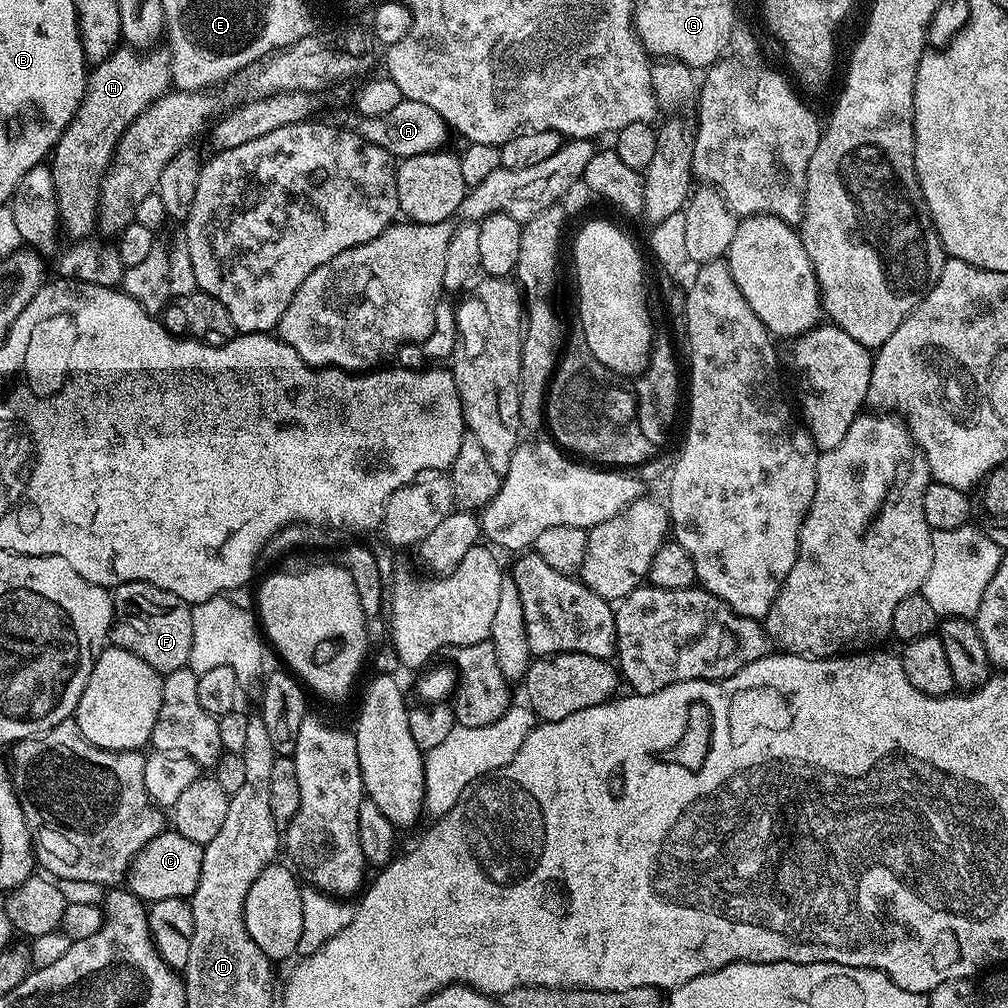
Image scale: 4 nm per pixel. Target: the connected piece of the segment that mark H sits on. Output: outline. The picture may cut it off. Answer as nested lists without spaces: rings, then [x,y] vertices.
[[[118,46],[89,71],[88,89],[84,92],[76,116],[70,126],[66,126],[50,157],[60,227],[72,235],[73,241],[91,237],[97,231],[100,191],[122,134],[126,134],[130,122],[134,122],[138,114],[146,111],[161,96],[167,95],[172,87],[172,53],[164,46],[151,50]]]

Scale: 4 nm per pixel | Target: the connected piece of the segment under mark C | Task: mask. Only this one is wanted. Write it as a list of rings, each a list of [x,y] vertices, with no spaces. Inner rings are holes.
[[[175,830],[160,832],[132,859],[126,873],[126,887],[138,899],[151,902],[162,898],[191,898],[198,890],[198,878],[202,878],[203,847],[190,838],[182,838]]]

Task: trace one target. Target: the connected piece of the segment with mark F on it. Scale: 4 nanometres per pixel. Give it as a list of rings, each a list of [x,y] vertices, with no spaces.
[[[139,580],[119,584],[118,587],[111,589],[112,610],[118,610],[118,606],[120,606],[120,620],[112,620],[118,624],[112,624],[109,632],[111,647],[130,650],[130,654],[138,654],[138,658],[142,658],[142,662],[150,662],[150,666],[154,666],[154,670],[161,674],[186,668],[190,658],[190,642],[194,636],[194,626],[192,625],[192,608],[185,600],[178,602],[178,594],[154,586],[154,616],[152,616],[152,612],[148,616],[140,614],[140,618],[130,618],[130,614],[126,618],[126,614],[122,614],[122,608],[126,606],[122,592],[124,590],[142,590],[142,586],[147,585],[146,582]]]

